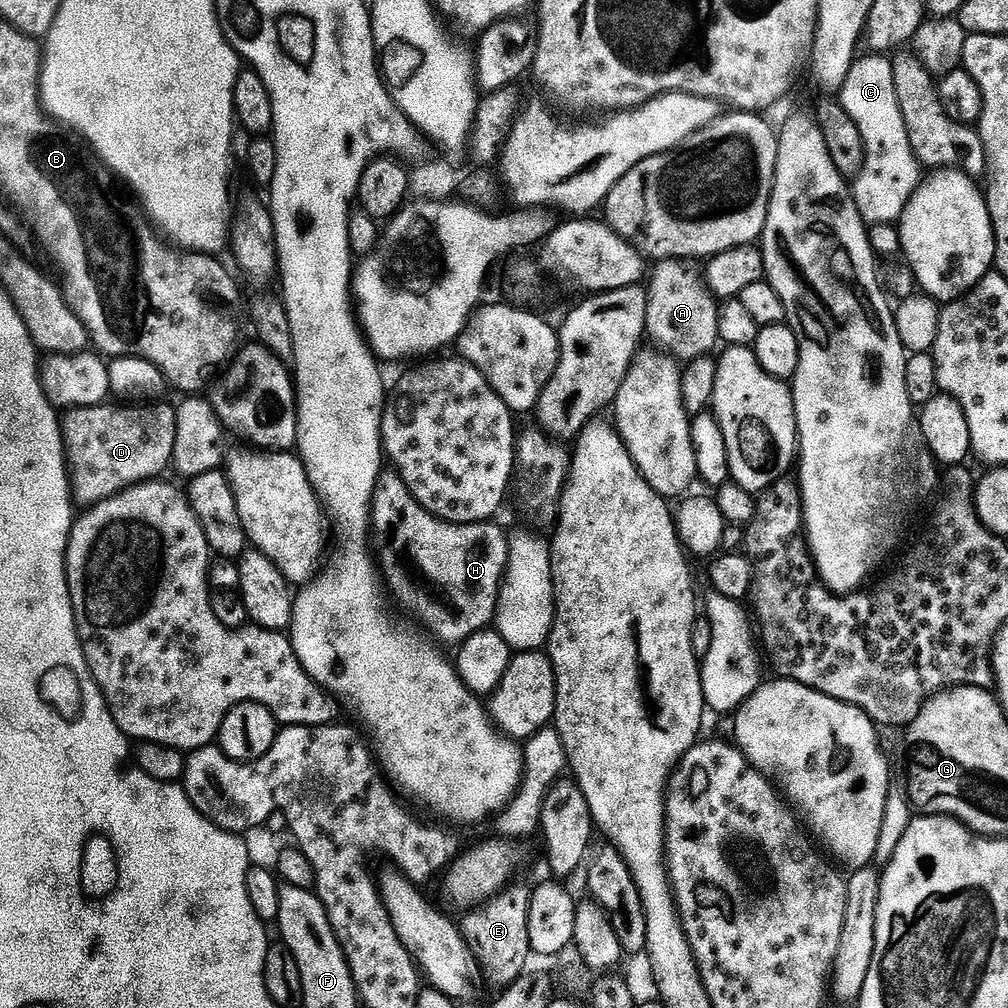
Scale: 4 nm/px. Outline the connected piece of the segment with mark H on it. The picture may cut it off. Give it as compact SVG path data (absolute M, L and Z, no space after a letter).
M393 468L383 469L372 495L373 529L380 528L380 542L404 548L416 556L416 564L424 572L424 580L432 584L432 592L444 592L444 608L448 608L447 645L456 646L487 629L495 619L497 598L508 564L508 534L496 522L452 524L430 514L412 494Z

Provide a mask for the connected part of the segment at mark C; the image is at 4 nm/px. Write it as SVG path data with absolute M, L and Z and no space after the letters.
M867 54L853 59L844 78L844 87L839 89L838 100L843 104L850 118L861 131L862 146L864 146L864 169L860 172L860 185L855 185L854 195L860 212L869 225L888 224L899 221L910 198L916 193L916 187L922 179L922 165L916 159L912 143L906 130L906 122L902 118L902 110L898 106L898 94L894 90L894 70L892 60L884 54Z

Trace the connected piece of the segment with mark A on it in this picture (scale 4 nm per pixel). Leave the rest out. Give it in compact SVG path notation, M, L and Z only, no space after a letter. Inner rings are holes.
M683 259L681 260L661 260L659 263L655 265L656 269L651 269L650 279L646 284L646 291L648 293L648 309L646 310L646 332L649 337L653 336L655 343L659 345L663 351L667 352L668 355L676 357L677 361L687 362L690 360L696 360L699 356L705 356L708 353L711 353L713 350L712 347L715 344L718 344L720 340L720 309L721 305L718 303L717 297L712 295L712 289L708 287L708 281L706 279L705 273L703 271L700 272L696 268L691 268L691 263L685 262Z

